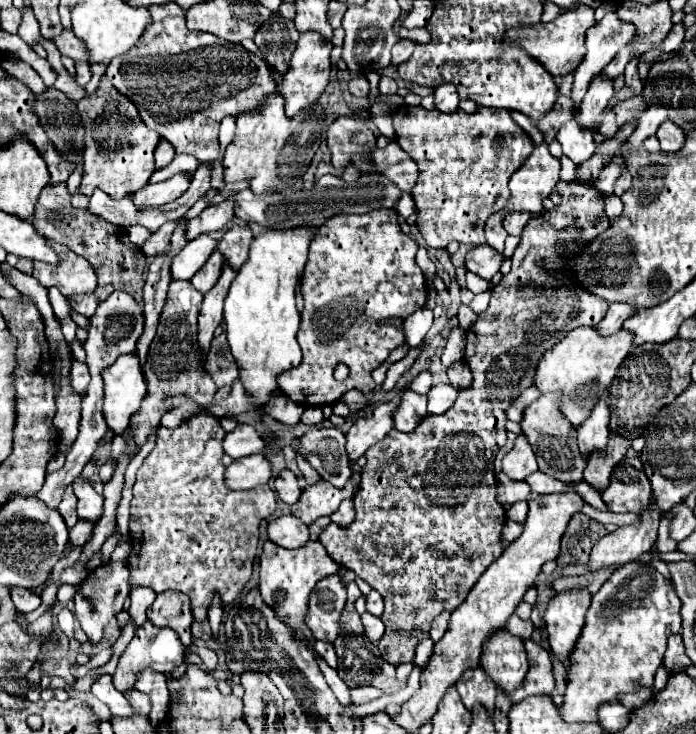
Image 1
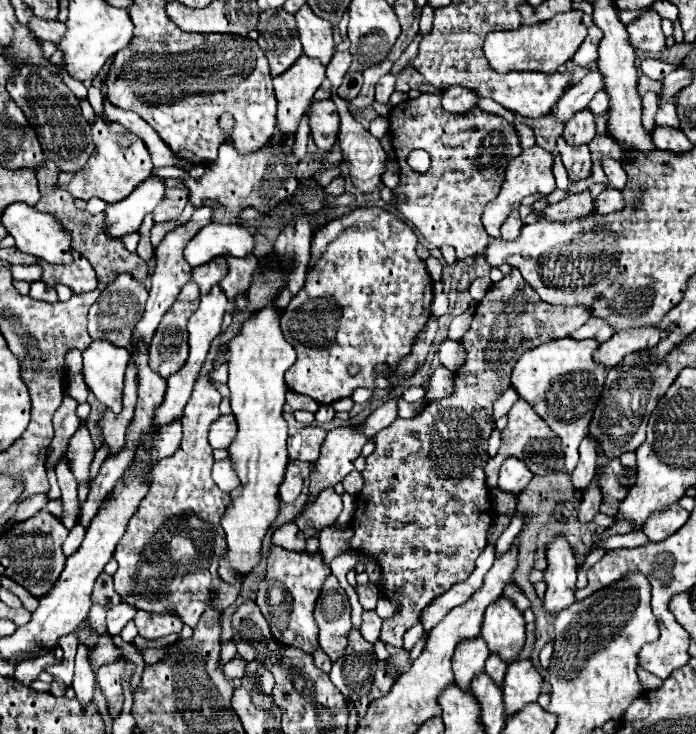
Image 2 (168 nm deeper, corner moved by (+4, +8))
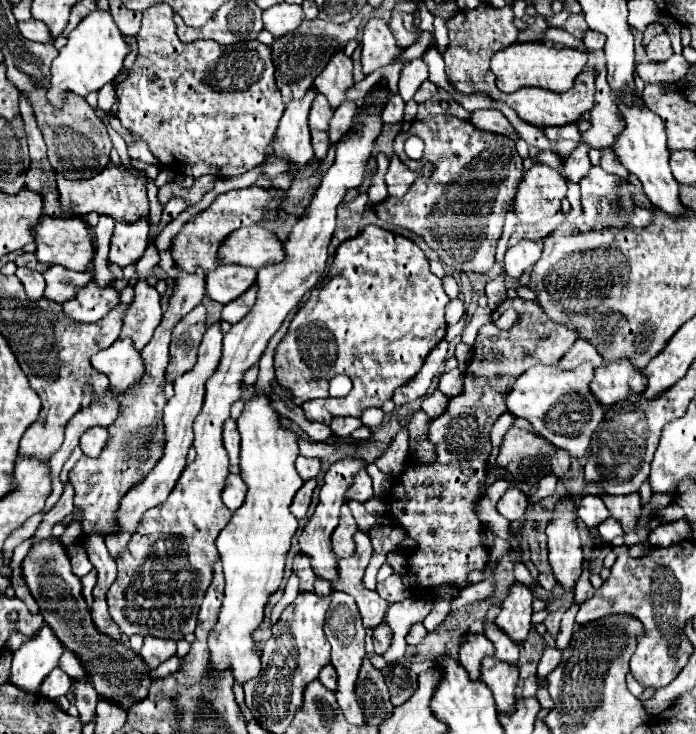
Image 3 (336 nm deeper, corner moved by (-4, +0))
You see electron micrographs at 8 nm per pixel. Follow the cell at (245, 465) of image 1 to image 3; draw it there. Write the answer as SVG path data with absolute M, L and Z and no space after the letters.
M229 474L225 490L223 490L225 506L231 508L231 512L235 512L235 508L239 508L239 504L243 504L245 494L247 494L247 486L243 484L243 478L237 474Z

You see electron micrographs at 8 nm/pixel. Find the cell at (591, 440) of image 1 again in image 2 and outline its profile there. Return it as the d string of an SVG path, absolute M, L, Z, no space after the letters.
M591 436L583 438L583 444L579 446L579 464L571 476L571 482L577 490L585 490L585 486L591 482L595 468L597 468L597 448L599 442Z

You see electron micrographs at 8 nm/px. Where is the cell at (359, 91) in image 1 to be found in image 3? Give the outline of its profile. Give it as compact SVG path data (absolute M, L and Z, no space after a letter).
M347 100L347 102L343 102L335 110L335 114L331 118L331 128L329 128L329 142L331 144L335 144L351 128L351 120L353 120L353 116L357 112L355 108L357 108L357 104L351 102L351 100Z

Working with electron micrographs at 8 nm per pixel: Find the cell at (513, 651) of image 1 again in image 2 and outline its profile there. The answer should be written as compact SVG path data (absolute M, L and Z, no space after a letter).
M499 598L485 612L481 638L489 652L511 664L525 644L525 620L511 600Z

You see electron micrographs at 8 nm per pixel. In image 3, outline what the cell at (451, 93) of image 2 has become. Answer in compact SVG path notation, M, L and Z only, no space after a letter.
M477 110L471 114L471 124L475 124L475 128L479 128L479 130L503 134L511 140L519 138L515 128L509 124L509 120L499 110Z

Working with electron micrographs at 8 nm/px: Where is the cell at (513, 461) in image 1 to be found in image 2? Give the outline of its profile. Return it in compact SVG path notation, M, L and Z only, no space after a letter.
M507 458L499 470L499 488L519 494L521 490L527 488L531 478L533 472L527 468L527 464L523 464L523 460Z

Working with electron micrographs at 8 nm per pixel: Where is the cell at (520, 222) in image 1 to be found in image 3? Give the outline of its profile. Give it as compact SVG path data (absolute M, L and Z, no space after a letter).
M521 240L505 254L505 270L511 278L521 278L541 256L541 244L533 240Z

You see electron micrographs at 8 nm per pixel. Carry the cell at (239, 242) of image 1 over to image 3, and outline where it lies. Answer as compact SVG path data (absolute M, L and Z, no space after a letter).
M257 286L249 288L243 296L239 296L237 300L229 302L223 306L223 312L221 312L221 320L223 322L229 322L229 324L235 324L239 322L255 304L255 292L257 292Z

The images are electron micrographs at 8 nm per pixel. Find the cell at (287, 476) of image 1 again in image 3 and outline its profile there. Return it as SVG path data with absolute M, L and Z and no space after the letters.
M307 480L307 482L303 484L303 488L295 494L295 500L293 500L293 504L291 504L291 512L293 512L293 516L295 516L297 520L305 518L307 508L309 508L309 504L311 504L311 496L313 496L315 486L317 486L315 480Z

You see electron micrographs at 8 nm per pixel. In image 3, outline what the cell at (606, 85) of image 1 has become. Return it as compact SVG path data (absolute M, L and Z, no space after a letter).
M579 144L571 154L569 158L565 160L565 168L563 168L563 178L569 180L569 182L579 182L583 180L583 176L587 176L589 168L591 168L591 162L589 162L589 156L587 156L589 148L585 144Z

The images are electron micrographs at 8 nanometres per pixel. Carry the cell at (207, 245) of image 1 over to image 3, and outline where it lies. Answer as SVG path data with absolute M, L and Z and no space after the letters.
M267 226L239 228L219 248L221 264L241 264L251 268L277 264L283 256L281 238Z

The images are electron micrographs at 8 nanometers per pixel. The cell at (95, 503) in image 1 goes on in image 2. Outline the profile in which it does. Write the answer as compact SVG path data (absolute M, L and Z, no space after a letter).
M79 426L79 430L69 440L69 450L67 450L67 460L69 460L71 472L79 484L87 482L89 464L91 464L93 456L95 456L95 446L91 442L89 430L85 426Z

